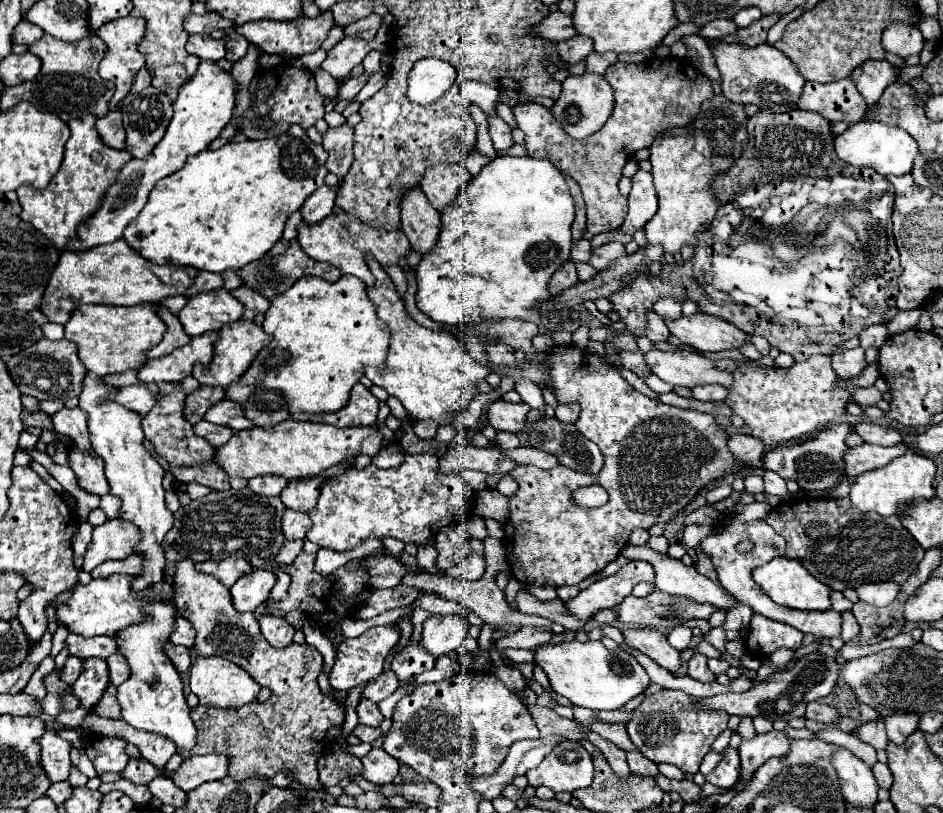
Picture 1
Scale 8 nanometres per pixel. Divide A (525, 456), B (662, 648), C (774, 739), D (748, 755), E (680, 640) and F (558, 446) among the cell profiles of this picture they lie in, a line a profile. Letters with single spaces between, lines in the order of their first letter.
A
B
C D
E
F

